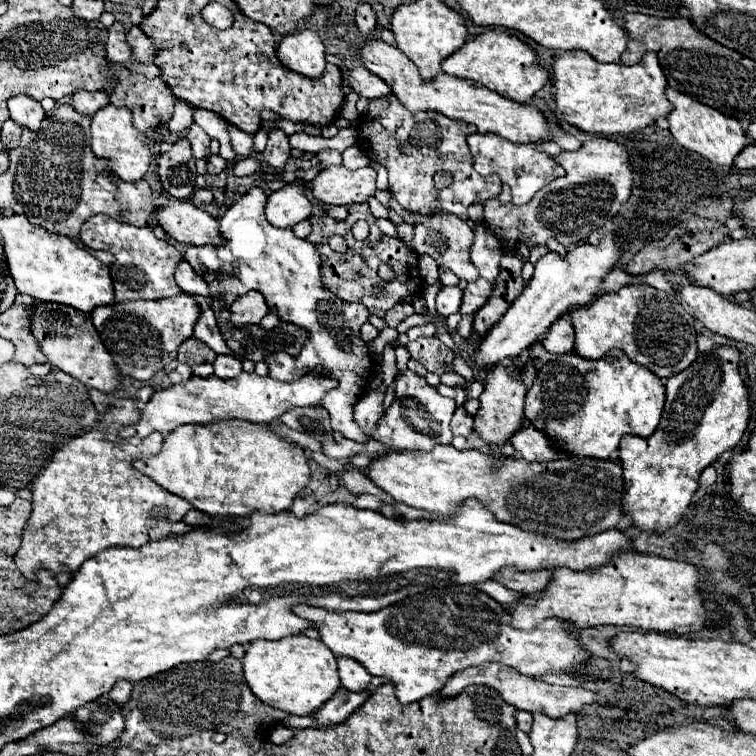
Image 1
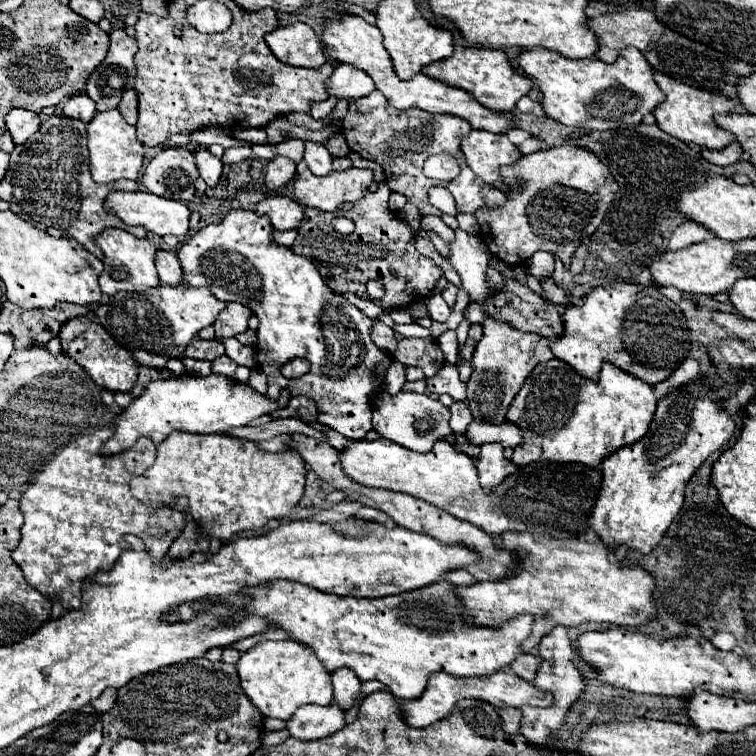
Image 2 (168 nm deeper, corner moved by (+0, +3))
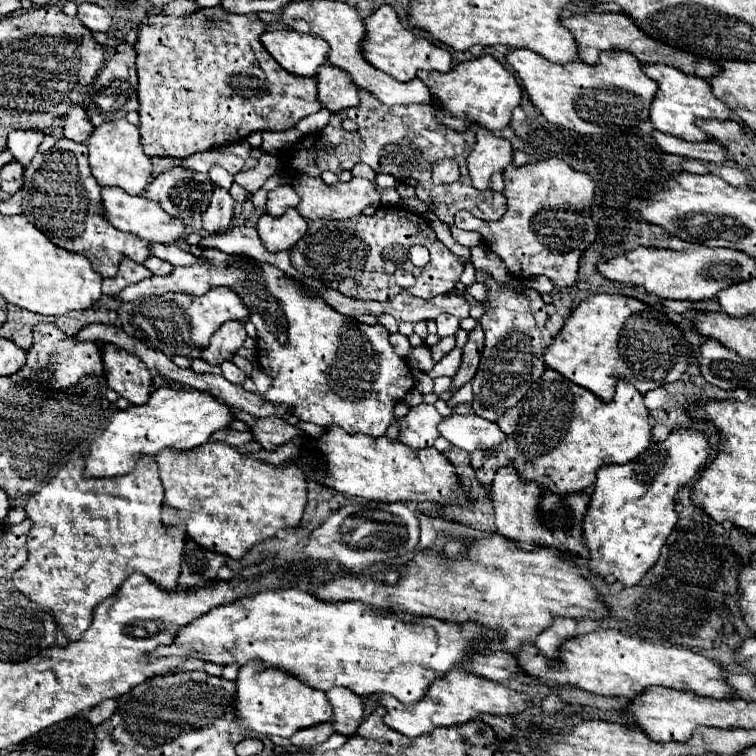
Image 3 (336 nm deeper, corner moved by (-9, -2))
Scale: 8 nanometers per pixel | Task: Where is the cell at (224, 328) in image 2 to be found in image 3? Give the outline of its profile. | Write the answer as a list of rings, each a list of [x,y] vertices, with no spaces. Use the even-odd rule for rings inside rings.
[[[226,322],[226,326],[216,330],[210,346],[202,350],[202,358],[210,364],[222,364],[224,360],[230,360],[238,348],[242,348],[246,338],[244,322]]]

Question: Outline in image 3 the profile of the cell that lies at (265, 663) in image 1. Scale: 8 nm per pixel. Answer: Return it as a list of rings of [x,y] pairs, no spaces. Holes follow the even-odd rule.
[[[248,662],[246,666],[240,668],[238,678],[236,678],[238,690],[236,690],[236,718],[242,728],[250,728],[254,732],[262,734],[276,734],[276,736],[286,736],[290,738],[296,730],[300,728],[310,728],[320,722],[330,722],[334,718],[334,710],[330,710],[330,702],[326,698],[324,690],[310,690],[310,686],[298,682],[298,678],[290,678],[286,670],[266,670],[262,662]]]

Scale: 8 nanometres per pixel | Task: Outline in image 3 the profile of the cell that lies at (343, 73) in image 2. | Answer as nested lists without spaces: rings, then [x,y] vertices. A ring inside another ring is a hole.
[[[320,66],[316,78],[318,98],[324,104],[324,108],[332,112],[342,112],[346,108],[360,104],[358,86],[354,86],[354,82],[350,82],[350,76],[344,70],[338,70],[338,66]]]

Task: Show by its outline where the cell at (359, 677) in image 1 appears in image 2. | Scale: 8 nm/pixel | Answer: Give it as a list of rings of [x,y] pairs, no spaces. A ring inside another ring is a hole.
[[[339,669],[331,675],[333,681],[333,701],[339,705],[339,709],[349,711],[355,703],[361,699],[361,681],[353,677],[353,673],[347,673],[347,669]]]

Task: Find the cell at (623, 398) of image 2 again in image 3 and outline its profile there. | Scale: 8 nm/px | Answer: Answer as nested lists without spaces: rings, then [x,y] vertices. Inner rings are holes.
[[[546,370],[540,380],[530,386],[524,394],[524,400],[514,408],[506,410],[506,414],[498,420],[498,426],[506,432],[506,440],[494,448],[494,452],[484,460],[484,466],[478,470],[478,480],[490,490],[494,472],[502,466],[516,468],[524,480],[536,480],[540,486],[552,490],[554,494],[570,494],[582,492],[596,482],[596,472],[606,464],[626,464],[634,460],[640,452],[644,452],[652,444],[652,416],[644,406],[644,396],[634,390],[628,382],[616,384],[616,394],[612,402],[602,402],[590,390],[570,382],[556,370]]]

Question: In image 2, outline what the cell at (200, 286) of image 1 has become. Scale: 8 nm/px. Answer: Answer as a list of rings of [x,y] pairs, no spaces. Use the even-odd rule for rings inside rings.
[[[159,249],[155,253],[155,267],[157,267],[161,283],[167,283],[167,285],[183,283],[181,281],[181,265],[177,265],[177,255],[173,251]]]

